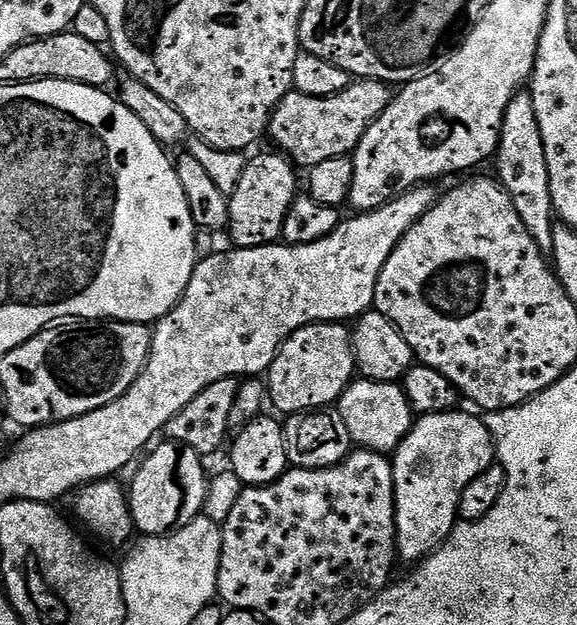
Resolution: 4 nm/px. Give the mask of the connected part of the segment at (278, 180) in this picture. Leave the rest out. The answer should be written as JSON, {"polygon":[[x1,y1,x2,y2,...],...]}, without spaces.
{"polygon":[[271,150,265,156,252,156,246,170,242,174,242,182,238,182,238,190,228,201,227,235,232,235,232,244,237,248,257,248,267,244,275,244,284,235,284,223,290,206,295,202,298,189,296,189,297,169,291,160,279,151]]}

